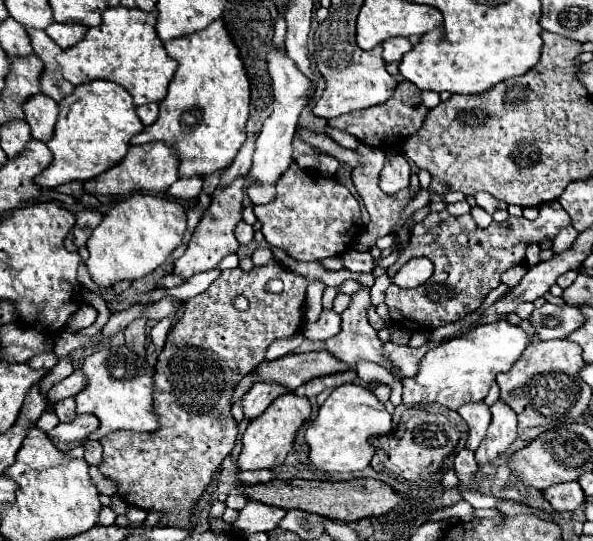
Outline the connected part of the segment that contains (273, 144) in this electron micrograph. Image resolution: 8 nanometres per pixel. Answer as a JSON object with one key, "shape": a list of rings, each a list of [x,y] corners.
{"shape":[[[272,46],[268,54],[268,74],[272,78],[272,90],[274,90],[274,112],[270,118],[266,118],[264,128],[256,140],[256,152],[252,158],[250,176],[254,182],[262,184],[276,184],[276,180],[282,176],[282,172],[292,164],[292,140],[298,130],[298,118],[300,112],[312,102],[314,96],[314,84],[304,76],[296,64],[288,58],[284,48]]]}

